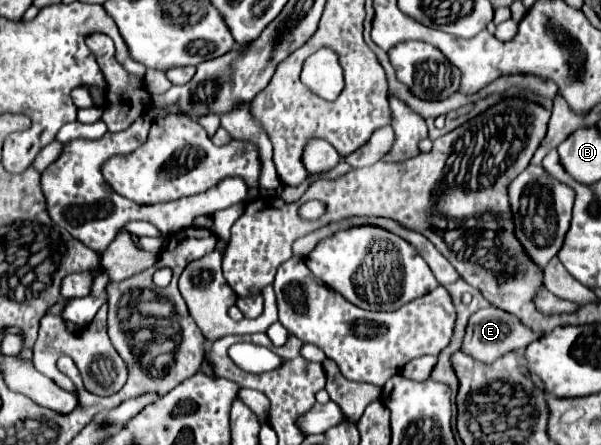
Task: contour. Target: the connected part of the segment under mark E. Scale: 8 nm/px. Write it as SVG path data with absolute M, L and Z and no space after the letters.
M487 307L487 309L479 309L477 313L471 315L467 331L465 331L465 339L463 339L463 351L469 353L471 357L479 359L481 363L493 363L495 359L499 359L501 355L505 355L513 349L525 349L537 337L541 337L541 333L521 325L521 321L515 315L509 315L497 307Z

